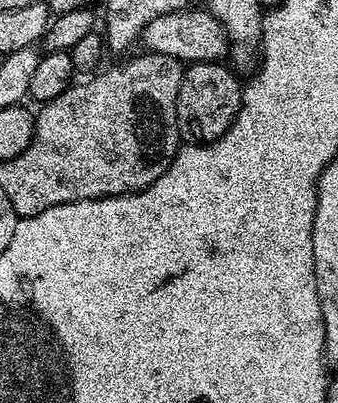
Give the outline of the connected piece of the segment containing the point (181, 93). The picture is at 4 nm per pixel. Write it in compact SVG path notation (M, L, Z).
M197 61L189 64L184 71L182 87L178 87L176 100L181 138L194 145L208 145L226 135L240 110L241 92L242 81L239 81L224 63Z

